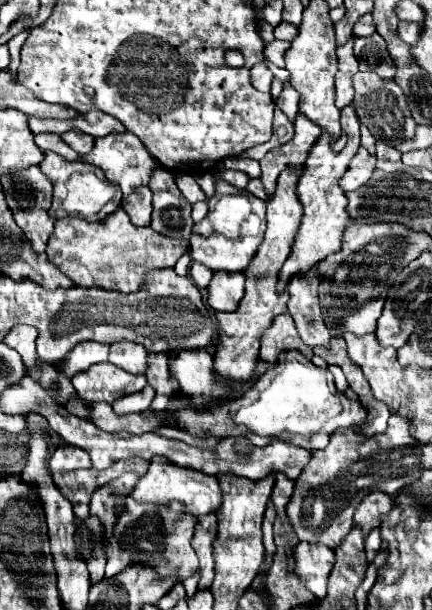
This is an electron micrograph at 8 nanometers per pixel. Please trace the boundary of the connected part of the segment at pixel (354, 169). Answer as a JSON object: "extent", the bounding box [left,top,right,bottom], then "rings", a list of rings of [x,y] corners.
{"extent":[339,147,377,191],"rings":[[[359,147],[355,159],[351,161],[351,165],[347,169],[347,175],[343,175],[343,179],[339,181],[343,191],[355,191],[361,185],[365,185],[371,179],[375,165],[377,165],[377,157],[371,155],[365,147]]]}

